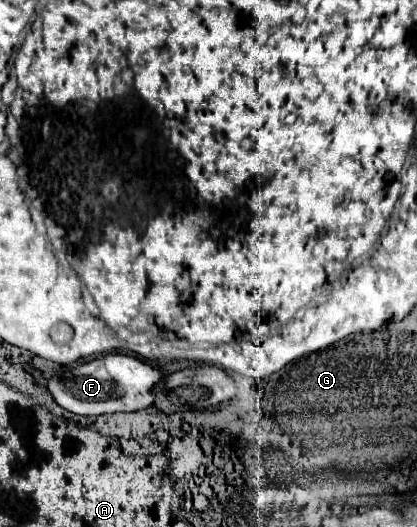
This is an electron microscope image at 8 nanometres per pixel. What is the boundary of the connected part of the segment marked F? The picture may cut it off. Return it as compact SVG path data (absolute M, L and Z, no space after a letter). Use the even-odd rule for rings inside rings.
M107 353L83 365L69 369L63 375L55 375L49 381L47 391L63 409L77 415L101 415L101 413L117 413L117 411L139 411L147 409L153 403L151 387L161 381L161 371L153 365L121 353Z

